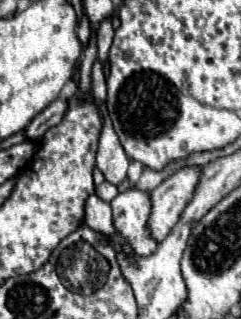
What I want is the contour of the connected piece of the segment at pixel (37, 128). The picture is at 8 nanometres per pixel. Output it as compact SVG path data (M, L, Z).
M54 100L50 102L38 116L34 116L34 120L28 124L26 128L26 138L28 140L40 140L42 134L46 134L48 128L58 126L58 122L62 122L64 114L68 110L68 100Z

